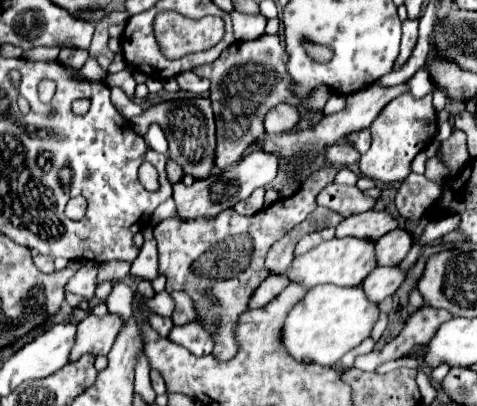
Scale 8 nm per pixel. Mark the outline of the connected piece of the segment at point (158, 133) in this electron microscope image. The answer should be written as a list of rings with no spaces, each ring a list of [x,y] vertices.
[[[150,124],[148,132],[144,134],[144,140],[152,150],[168,154],[168,142],[166,142],[166,136],[164,136],[164,132],[162,132],[162,128],[158,124]]]

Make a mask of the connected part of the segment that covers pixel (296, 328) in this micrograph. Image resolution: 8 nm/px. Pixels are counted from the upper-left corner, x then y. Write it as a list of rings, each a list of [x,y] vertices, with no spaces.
[[[332,284],[316,286],[290,310],[280,330],[280,346],[300,364],[334,366],[350,348],[370,336],[378,320],[378,306],[364,300],[360,286],[336,288]]]

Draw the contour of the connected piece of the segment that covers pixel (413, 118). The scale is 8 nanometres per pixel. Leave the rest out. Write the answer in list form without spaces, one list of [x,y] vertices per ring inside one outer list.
[[[412,94],[398,96],[396,100],[392,100],[392,104],[388,104],[388,108],[384,108],[384,112],[380,112],[376,124],[370,126],[370,132],[372,146],[360,160],[360,172],[372,180],[380,180],[386,184],[402,182],[412,172],[410,164],[414,156],[436,138],[438,118],[432,106],[432,94],[420,100]]]

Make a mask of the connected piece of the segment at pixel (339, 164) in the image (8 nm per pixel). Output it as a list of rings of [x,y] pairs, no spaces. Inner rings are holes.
[[[334,144],[326,150],[326,160],[330,162],[330,166],[334,168],[354,168],[360,160],[360,154],[354,148],[348,148],[348,144]]]

